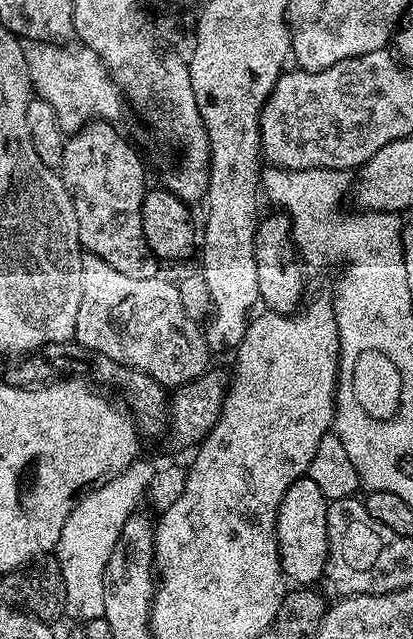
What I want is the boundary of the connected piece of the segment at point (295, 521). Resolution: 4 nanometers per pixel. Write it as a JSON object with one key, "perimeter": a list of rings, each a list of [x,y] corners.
{"perimeter":[[[310,475],[301,476],[284,494],[278,507],[278,553],[282,574],[287,581],[298,586],[314,586],[326,575],[328,562],[327,498],[320,494],[320,486],[312,482]]]}

